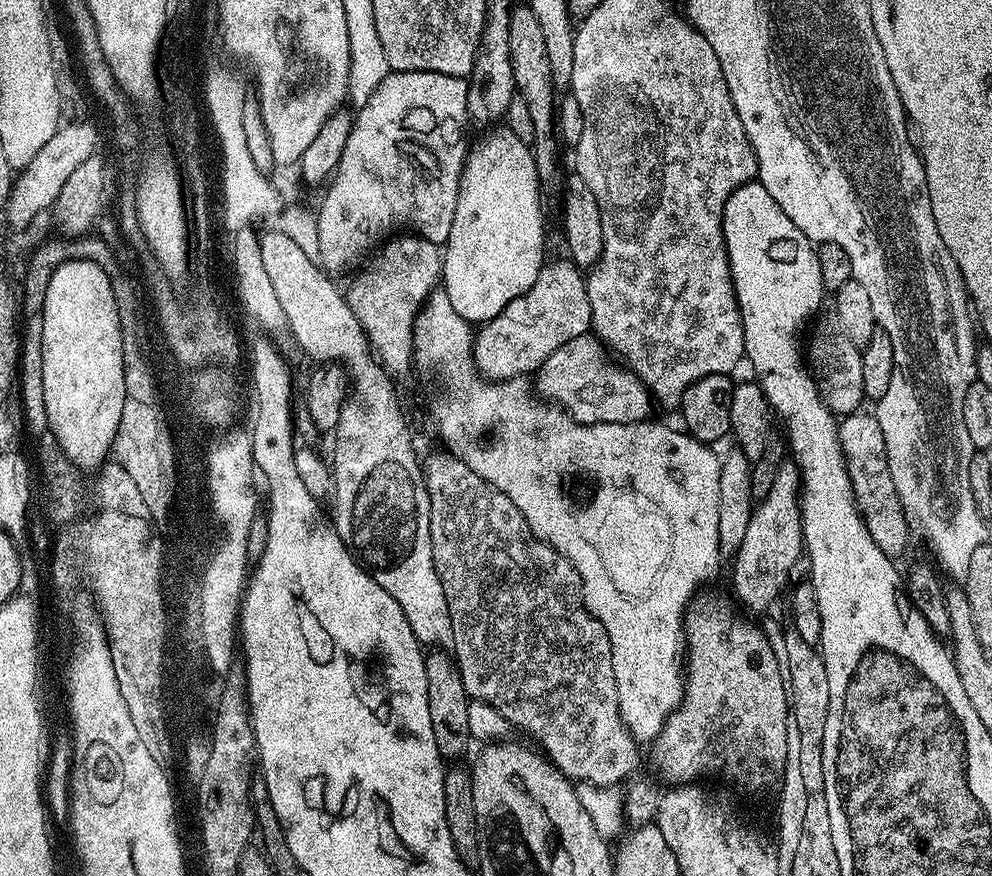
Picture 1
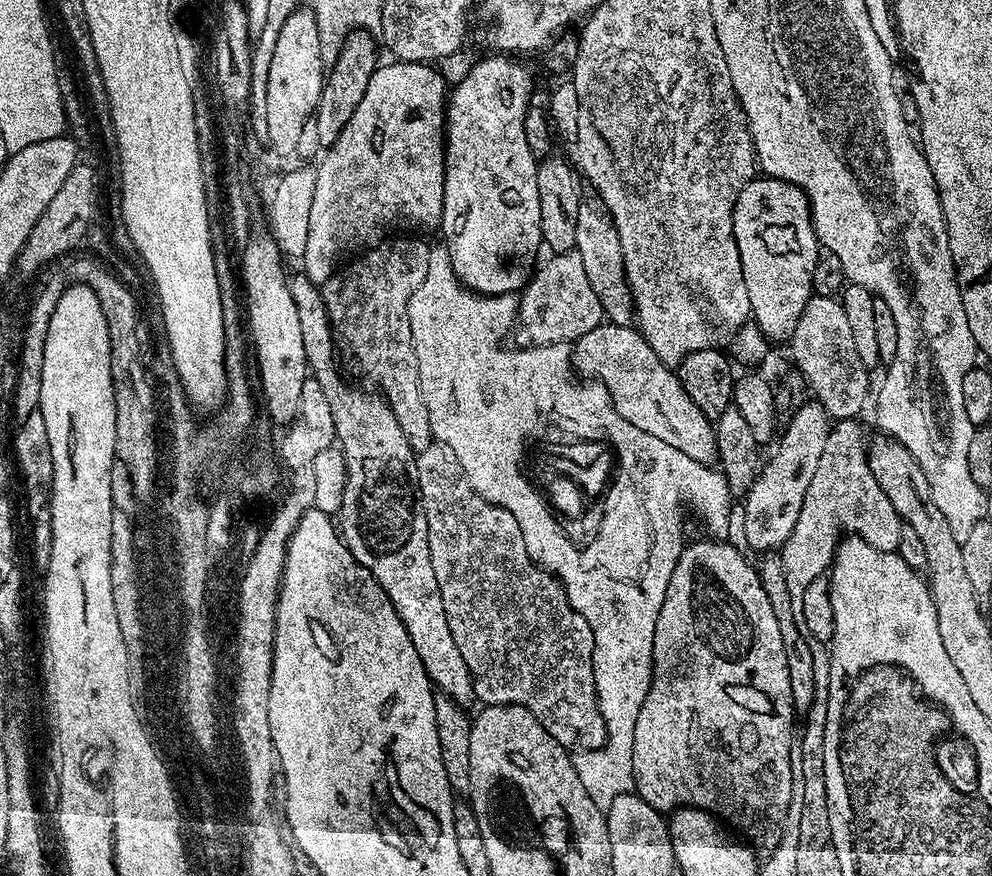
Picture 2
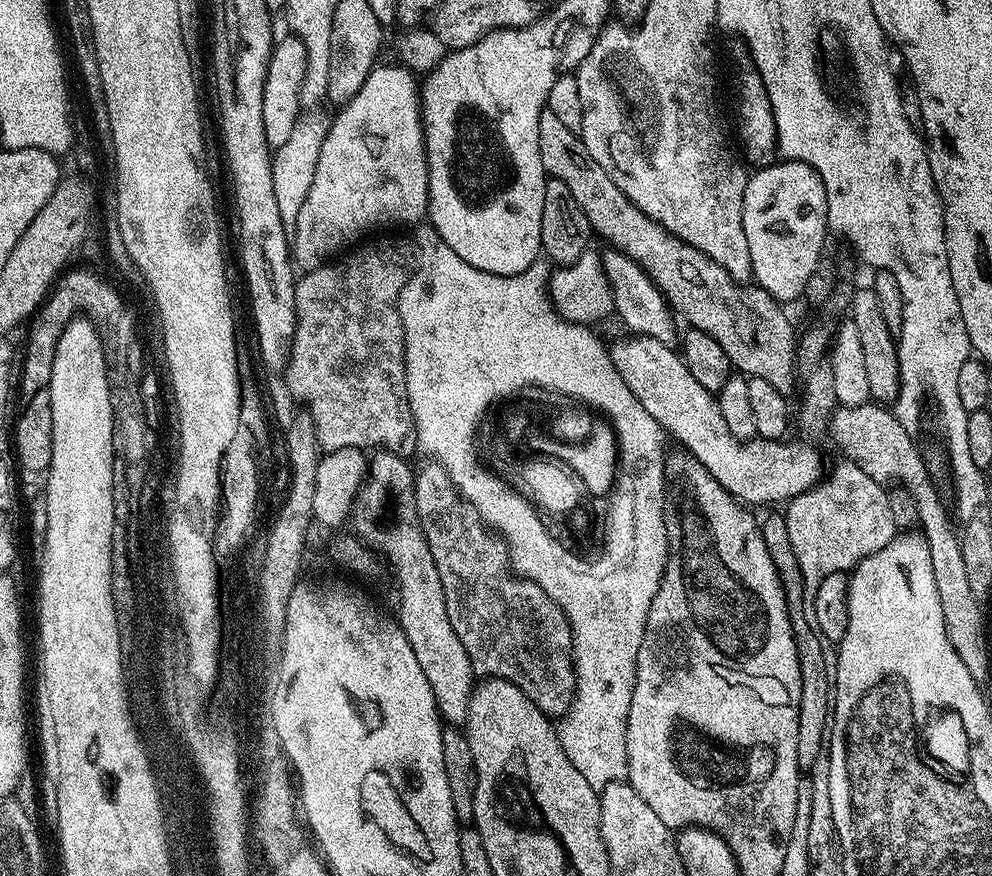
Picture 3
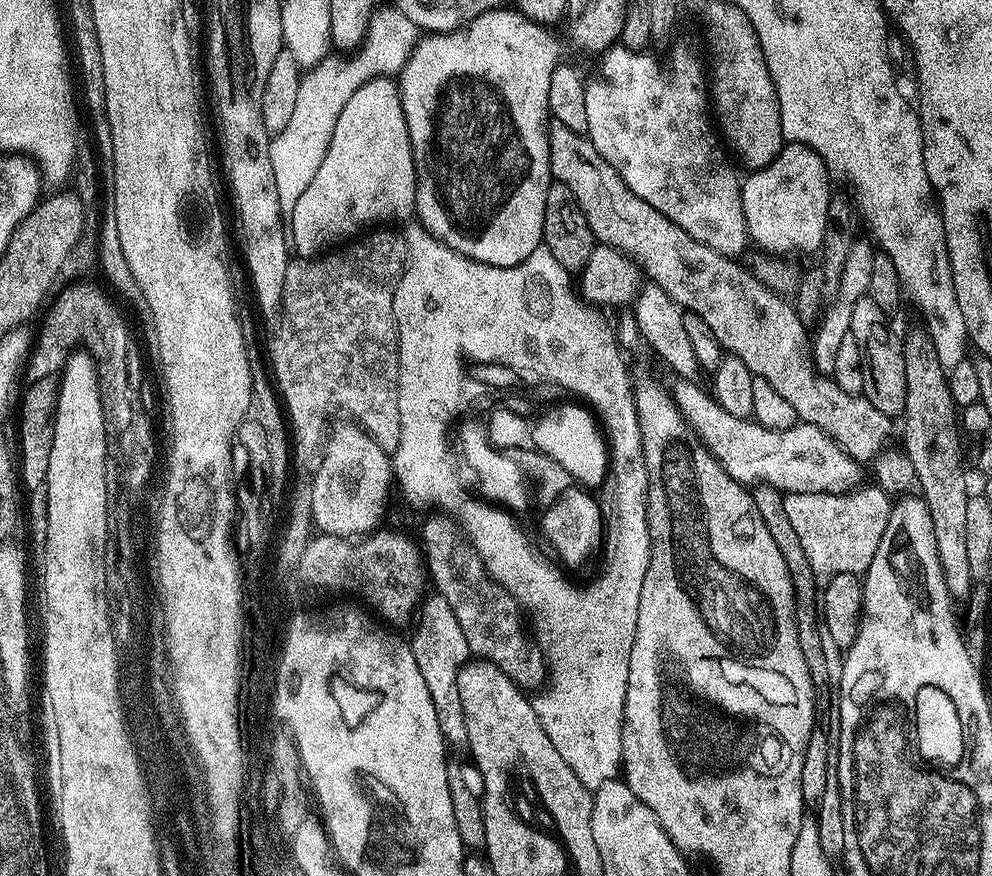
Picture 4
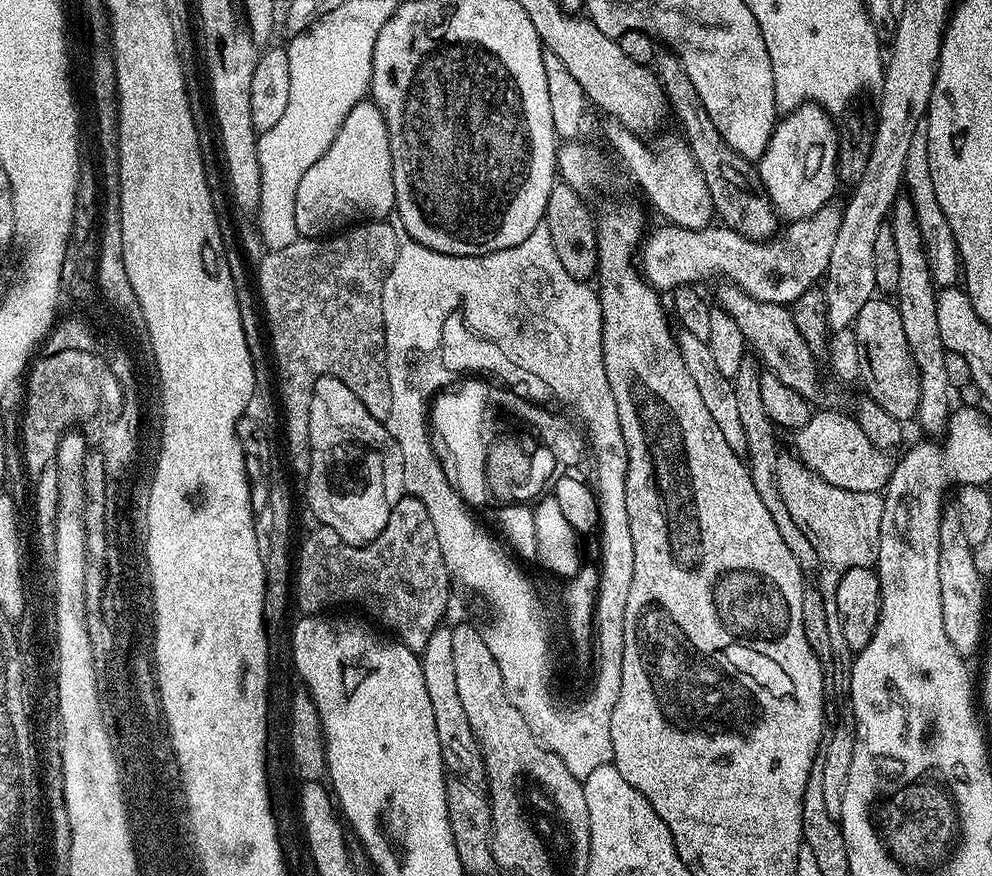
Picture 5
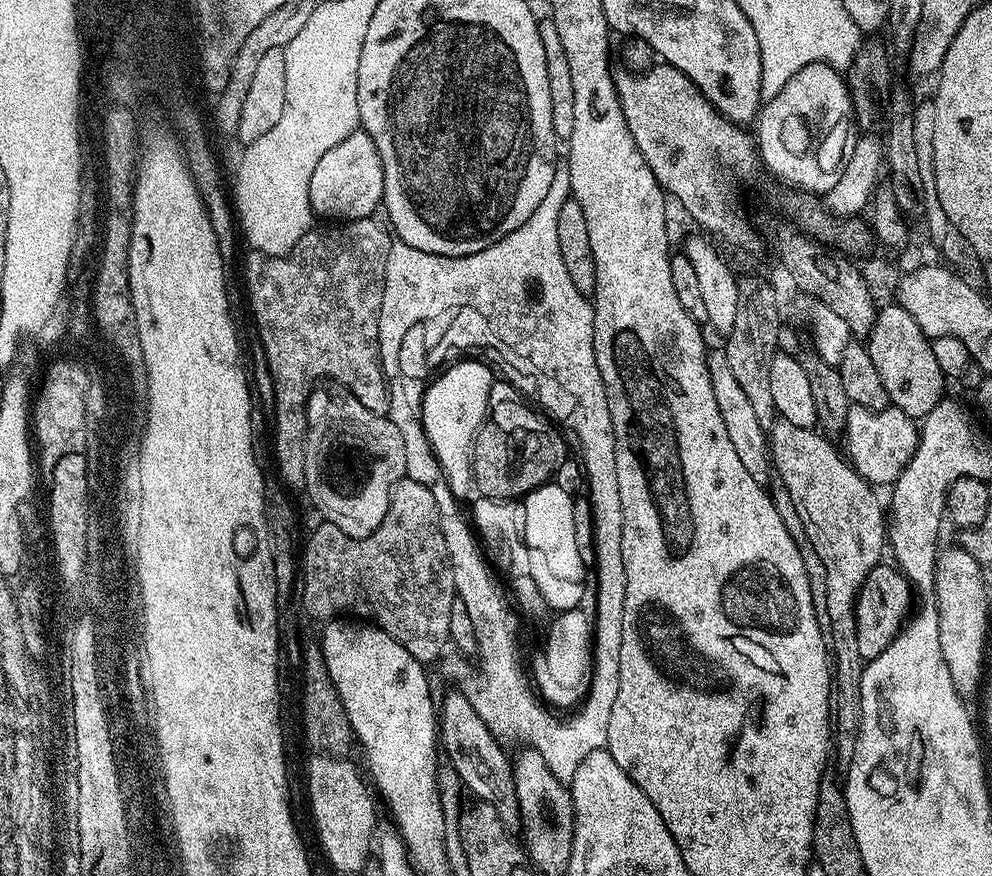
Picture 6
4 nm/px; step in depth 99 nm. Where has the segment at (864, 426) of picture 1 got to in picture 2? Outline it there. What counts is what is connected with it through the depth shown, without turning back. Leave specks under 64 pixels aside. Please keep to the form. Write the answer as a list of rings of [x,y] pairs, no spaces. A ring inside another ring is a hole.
[[[859,419],[837,420],[833,423],[832,433],[826,438],[826,450],[822,450],[822,462],[818,462],[818,471],[810,481],[810,490],[806,490],[802,514],[798,514],[798,522],[794,522],[794,530],[780,555],[786,570],[786,586],[790,589],[790,598],[797,614],[802,613],[802,598],[806,598],[810,582],[831,569],[836,558],[836,549],[840,547],[845,534],[865,540],[870,546],[883,552],[895,552],[900,547],[904,521],[894,510],[890,498],[886,498],[886,490],[878,486],[878,478],[874,478],[868,465],[868,450],[866,440],[863,440],[864,428],[860,423]]]

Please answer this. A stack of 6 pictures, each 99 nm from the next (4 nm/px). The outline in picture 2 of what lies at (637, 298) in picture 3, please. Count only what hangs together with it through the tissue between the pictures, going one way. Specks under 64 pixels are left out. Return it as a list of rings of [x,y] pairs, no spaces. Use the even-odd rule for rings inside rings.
[[[588,202],[581,203],[574,250],[582,257],[587,280],[603,306],[607,321],[611,324],[630,326],[635,317],[635,297],[625,274],[621,244],[623,237],[617,225],[613,224],[603,211],[600,212],[588,205]]]

